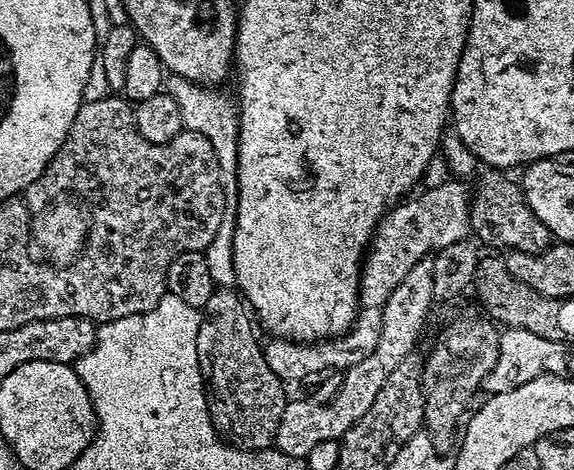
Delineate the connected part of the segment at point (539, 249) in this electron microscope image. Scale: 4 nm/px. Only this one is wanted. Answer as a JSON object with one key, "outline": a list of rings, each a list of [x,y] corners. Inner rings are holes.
{"outline":[[[489,174],[485,181],[471,196],[471,207],[468,209],[467,220],[472,231],[485,244],[493,248],[505,248],[515,252],[542,253],[549,248],[551,237],[547,226],[533,212],[526,193],[521,192],[517,184],[512,184],[505,174]]]}

